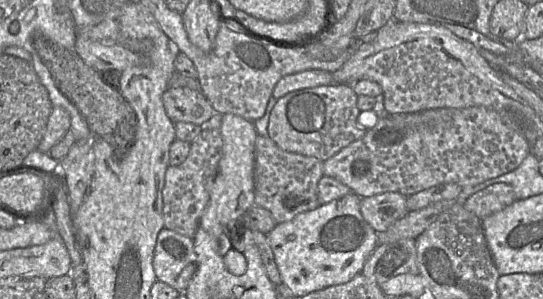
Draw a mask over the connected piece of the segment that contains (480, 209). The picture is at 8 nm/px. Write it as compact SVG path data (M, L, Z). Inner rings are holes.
M496 183L472 194L463 204L479 219L497 213L516 201L515 191L506 183Z

